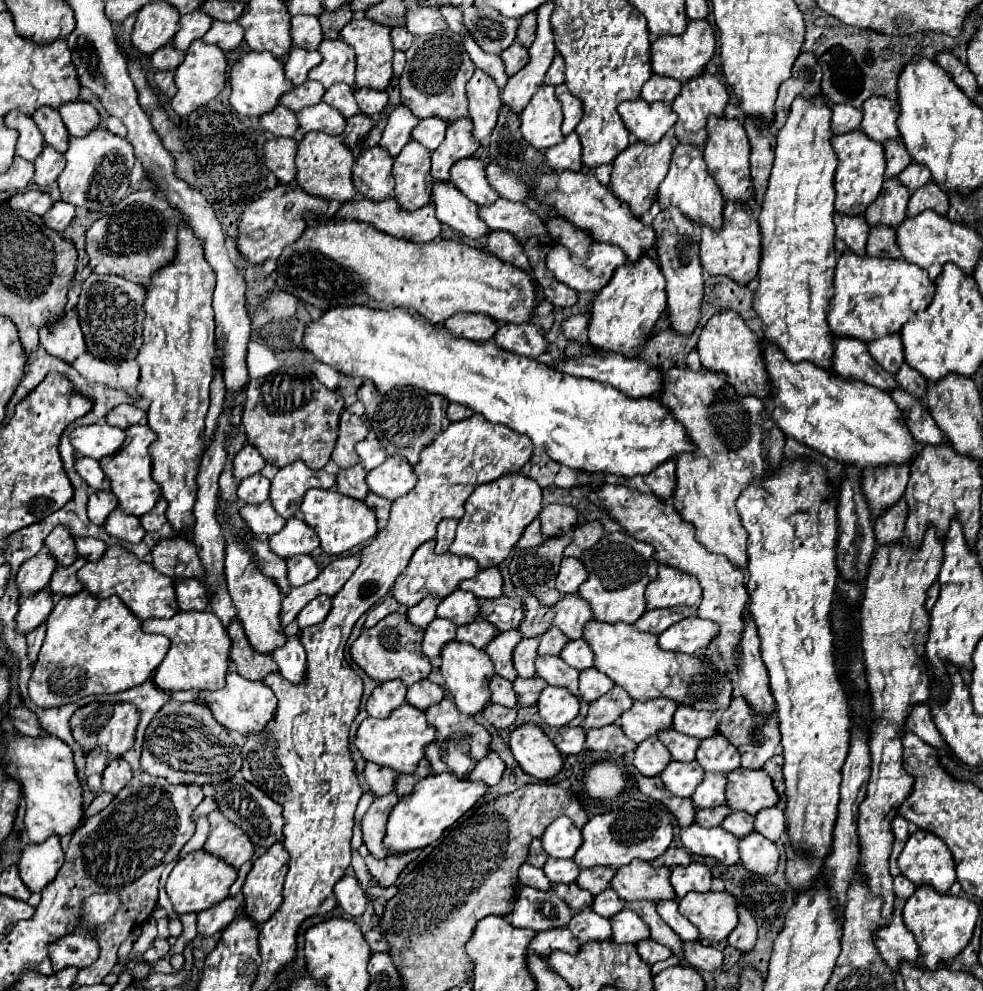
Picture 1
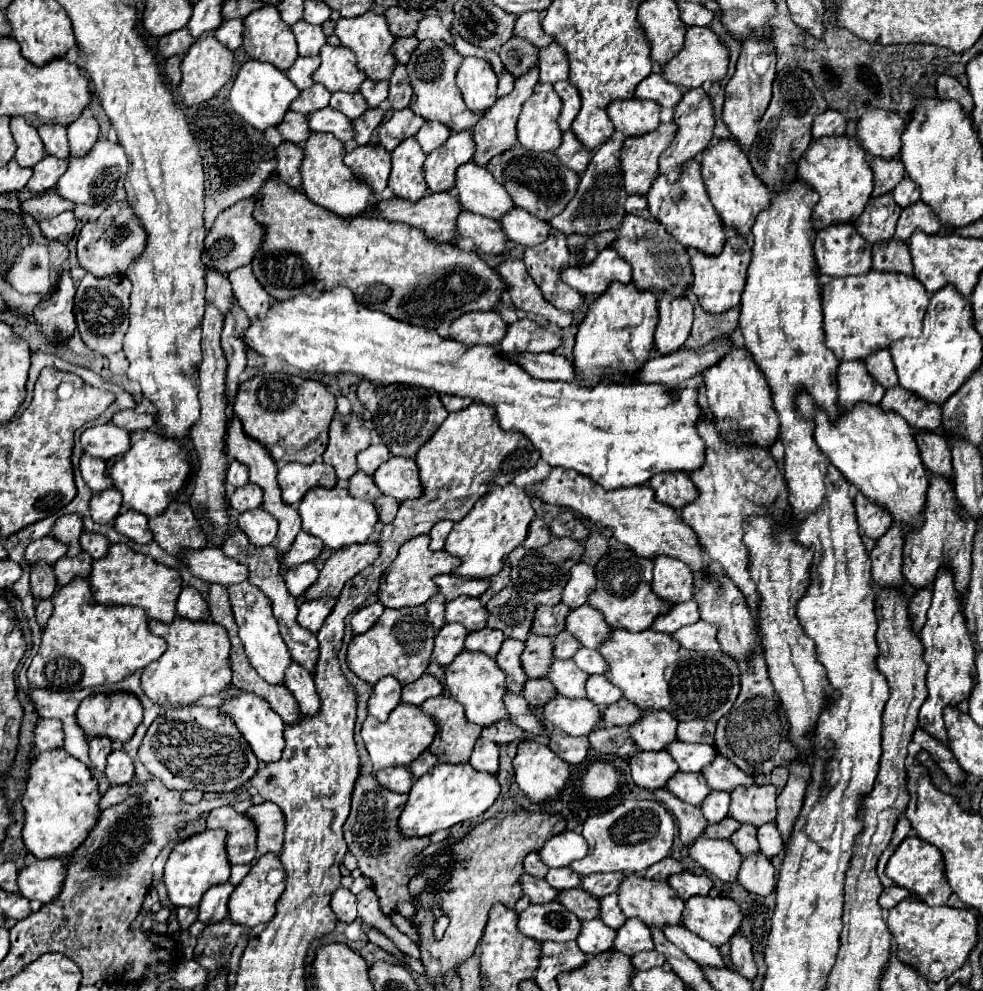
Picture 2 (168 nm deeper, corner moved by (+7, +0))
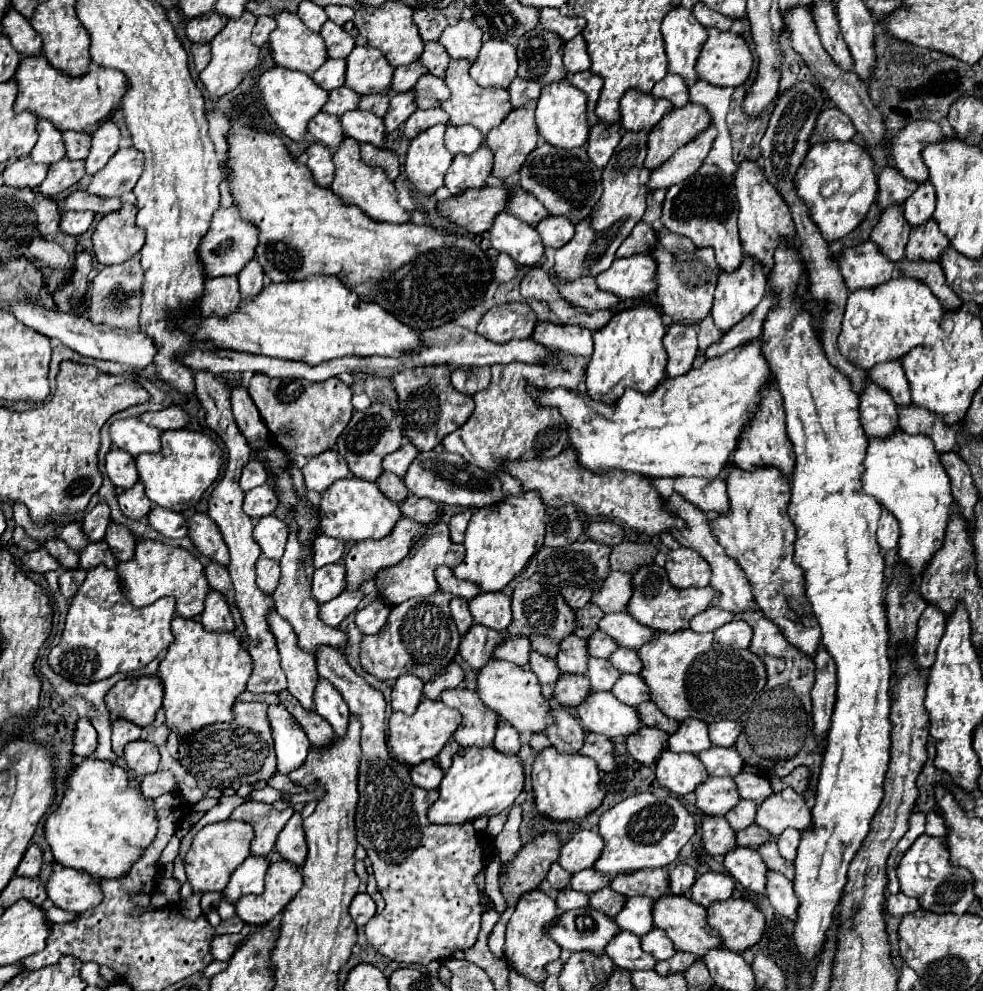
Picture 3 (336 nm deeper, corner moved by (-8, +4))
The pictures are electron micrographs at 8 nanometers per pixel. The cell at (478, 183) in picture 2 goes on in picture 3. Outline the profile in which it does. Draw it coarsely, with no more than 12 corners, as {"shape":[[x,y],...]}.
{"shape":[[511,187],[507,211],[529,225],[549,217],[531,193]]}

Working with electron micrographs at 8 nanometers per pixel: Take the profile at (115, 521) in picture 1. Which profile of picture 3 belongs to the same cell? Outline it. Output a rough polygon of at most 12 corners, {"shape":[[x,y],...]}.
{"shape":[[153,507],[149,525],[165,537],[185,537],[187,517]]}

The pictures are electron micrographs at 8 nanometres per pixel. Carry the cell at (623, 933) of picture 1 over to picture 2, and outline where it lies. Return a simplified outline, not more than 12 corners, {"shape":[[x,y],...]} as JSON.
{"shape":[[626,919],[616,929],[614,949],[636,955],[654,949],[640,919]]}

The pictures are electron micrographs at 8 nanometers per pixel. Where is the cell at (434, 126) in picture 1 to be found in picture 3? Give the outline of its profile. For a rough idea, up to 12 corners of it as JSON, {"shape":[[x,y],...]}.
{"shape":[[473,125],[447,127],[447,149],[471,155],[483,145]]}

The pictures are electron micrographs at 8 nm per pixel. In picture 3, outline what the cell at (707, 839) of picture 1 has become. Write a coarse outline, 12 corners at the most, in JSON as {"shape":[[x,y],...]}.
{"shape":[[755,849],[723,857],[745,889],[765,895],[769,869]]}

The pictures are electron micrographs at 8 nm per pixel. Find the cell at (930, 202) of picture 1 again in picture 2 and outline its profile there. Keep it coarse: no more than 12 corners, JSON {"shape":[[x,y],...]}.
{"shape":[[924,201],[902,209],[896,237],[906,241],[914,229],[940,233],[938,215]]}

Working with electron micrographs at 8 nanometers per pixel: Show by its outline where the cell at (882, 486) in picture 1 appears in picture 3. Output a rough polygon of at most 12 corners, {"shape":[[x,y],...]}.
{"shape":[[883,509],[877,529],[881,551],[895,549],[899,523]]}

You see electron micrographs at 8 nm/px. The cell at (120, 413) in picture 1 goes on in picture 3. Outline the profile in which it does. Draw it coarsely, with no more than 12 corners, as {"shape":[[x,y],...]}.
{"shape":[[181,407],[143,413],[141,421],[159,431],[183,429],[189,415]]}

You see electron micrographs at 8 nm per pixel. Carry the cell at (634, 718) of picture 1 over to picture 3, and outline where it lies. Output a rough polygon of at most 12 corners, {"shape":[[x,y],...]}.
{"shape":[[685,719],[669,737],[675,753],[701,753],[713,743],[709,725]]}

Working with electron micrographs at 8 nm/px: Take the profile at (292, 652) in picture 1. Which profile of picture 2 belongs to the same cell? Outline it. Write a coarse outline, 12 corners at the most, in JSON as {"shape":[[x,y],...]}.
{"shape":[[292,661],[284,685],[304,715],[314,715],[320,699],[310,671]]}

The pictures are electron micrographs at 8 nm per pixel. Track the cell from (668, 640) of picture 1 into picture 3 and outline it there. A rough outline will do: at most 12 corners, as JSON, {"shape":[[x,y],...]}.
{"shape":[[733,619],[715,639],[733,649],[747,649],[753,629]]}

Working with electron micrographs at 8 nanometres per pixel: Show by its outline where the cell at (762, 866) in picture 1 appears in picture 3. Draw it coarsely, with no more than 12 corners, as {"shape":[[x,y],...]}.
{"shape":[[779,873],[767,877],[767,899],[789,921],[797,921],[793,883]]}

